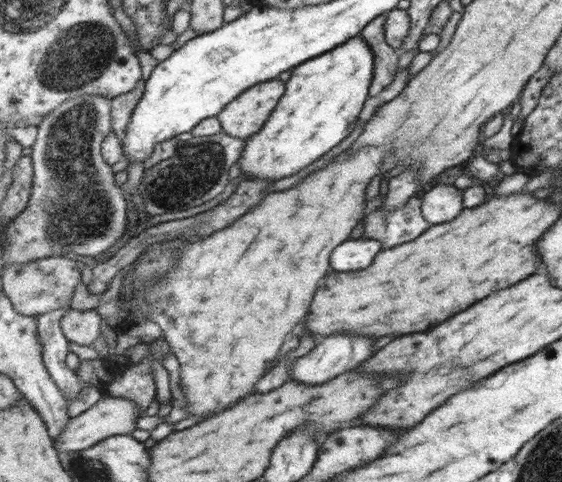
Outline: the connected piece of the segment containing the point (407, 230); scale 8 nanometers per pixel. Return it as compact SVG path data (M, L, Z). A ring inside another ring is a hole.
M410 196L406 203L397 210L371 211L363 223L363 236L365 239L375 239L391 248L395 244L407 242L417 238L428 222L420 213L420 198Z

